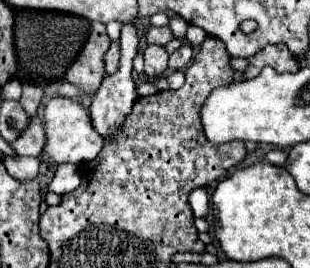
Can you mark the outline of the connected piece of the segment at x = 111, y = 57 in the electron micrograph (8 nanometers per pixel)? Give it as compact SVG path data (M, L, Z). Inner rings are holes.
M113 43L109 47L109 51L105 53L105 71L107 71L107 75L115 73L117 71L117 65L119 65L119 45Z

